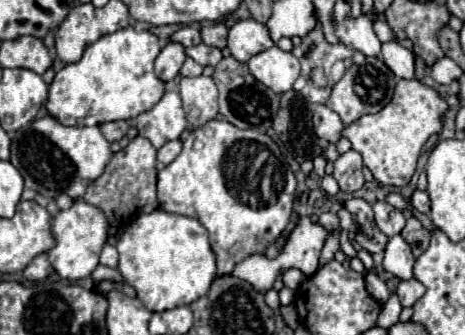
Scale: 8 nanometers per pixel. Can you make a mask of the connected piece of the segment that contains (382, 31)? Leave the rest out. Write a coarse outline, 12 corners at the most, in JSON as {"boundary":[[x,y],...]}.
{"boundary":[[375,21],[373,29],[381,43],[395,41],[393,29],[385,21]]}

